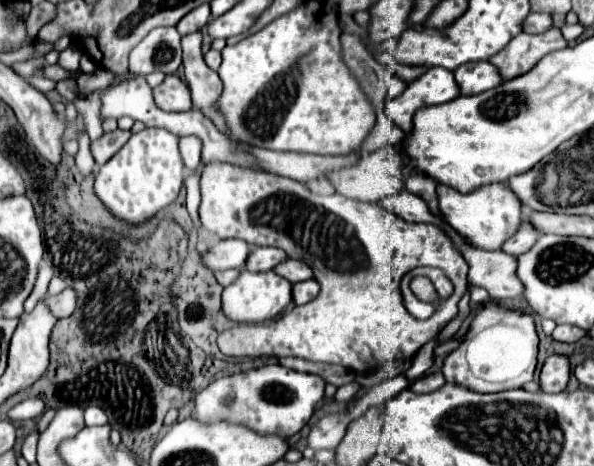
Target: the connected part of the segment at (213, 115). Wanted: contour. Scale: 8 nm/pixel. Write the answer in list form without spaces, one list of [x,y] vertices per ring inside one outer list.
[[[202,31],[190,33],[182,37],[182,51],[184,51],[184,75],[186,75],[186,83],[190,87],[192,93],[192,101],[196,107],[202,109],[204,115],[208,115],[212,119],[212,123],[216,123],[216,127],[222,129],[222,133],[228,135],[226,125],[222,123],[220,113],[216,111],[216,103],[218,103],[218,95],[222,93],[222,81],[218,77],[216,71],[212,71],[202,57]]]

